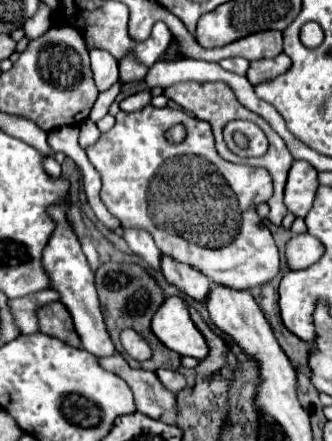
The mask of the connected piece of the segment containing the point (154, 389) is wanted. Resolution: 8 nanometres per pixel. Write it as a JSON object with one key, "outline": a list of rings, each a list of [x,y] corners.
{"outline":[[[119,353],[109,357],[97,357],[97,361],[103,369],[119,375],[131,387],[135,397],[135,407],[139,413],[145,413],[147,417],[157,419],[165,411],[177,411],[175,395],[159,383],[153,371],[131,369]]]}

